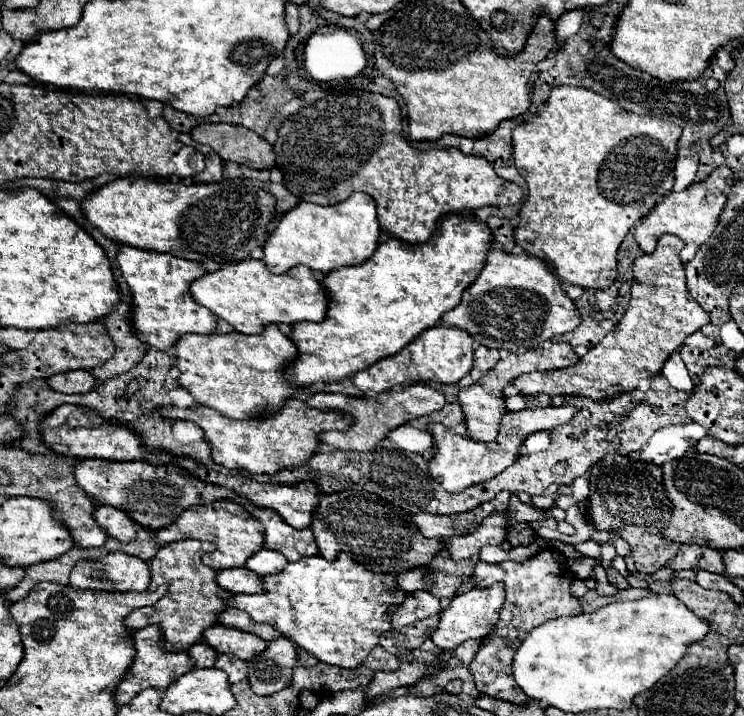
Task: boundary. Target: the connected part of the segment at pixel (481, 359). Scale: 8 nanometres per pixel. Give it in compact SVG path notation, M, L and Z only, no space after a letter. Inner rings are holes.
M478 346L476 348L476 354L474 354L474 368L470 372L470 376L474 380L480 380L490 368L496 366L496 362L500 360L500 352L496 348L484 348L484 346Z

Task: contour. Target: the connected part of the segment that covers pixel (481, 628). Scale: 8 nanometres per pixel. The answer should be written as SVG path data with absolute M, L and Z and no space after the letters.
M496 582L488 588L472 588L470 592L454 596L450 600L450 606L442 612L438 628L432 632L432 642L444 652L452 652L470 638L488 636L488 632L492 632L494 624L498 622L502 604L504 604L504 584L502 582Z

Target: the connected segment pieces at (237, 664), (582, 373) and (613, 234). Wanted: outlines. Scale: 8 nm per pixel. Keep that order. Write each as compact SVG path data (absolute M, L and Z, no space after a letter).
M226 654L218 656L216 668L218 668L218 670L224 670L224 672L230 676L230 684L242 682L242 680L246 680L246 676L248 676L248 666L246 666L246 662L244 662L244 660L238 660L238 658L234 658L234 656L226 656Z
M664 234L654 252L634 260L634 282L630 306L616 324L616 328L594 348L580 358L578 364L564 370L548 370L518 376L512 384L526 396L586 396L592 400L606 400L620 392L630 392L642 378L660 374L664 362L672 352L678 352L684 338L710 322L710 316L690 296L684 278L680 250L684 242L678 236Z
M560 86L554 88L546 100L544 110L532 120L532 122L522 122L514 134L514 162L518 172L524 176L524 180L528 182L528 198L524 200L522 208L520 208L520 224L514 232L514 240L518 246L522 246L528 254L548 262L554 272L558 274L560 280L570 282L574 286L582 286L582 288L608 288L614 280L616 280L616 252L618 246L622 244L624 236L630 232L630 228L634 228L634 224L646 216L650 212L650 208L654 208L654 204L660 200L660 196L666 196L672 186L674 186L674 162L676 162L676 144L680 138L680 128L672 122L654 118L654 116L640 116L640 114L632 114L626 112L618 102L604 98L600 94L596 94L590 88L576 88L576 86Z

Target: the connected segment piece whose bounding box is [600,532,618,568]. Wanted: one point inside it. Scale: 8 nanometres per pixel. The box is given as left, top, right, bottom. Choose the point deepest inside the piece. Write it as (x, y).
(608, 552)

